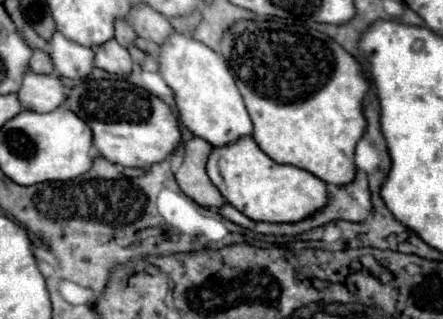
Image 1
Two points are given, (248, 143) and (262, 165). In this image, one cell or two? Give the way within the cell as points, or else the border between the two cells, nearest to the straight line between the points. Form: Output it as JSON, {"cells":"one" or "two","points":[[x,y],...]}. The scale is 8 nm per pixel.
{"cells":"one","points":[[257,154]]}

